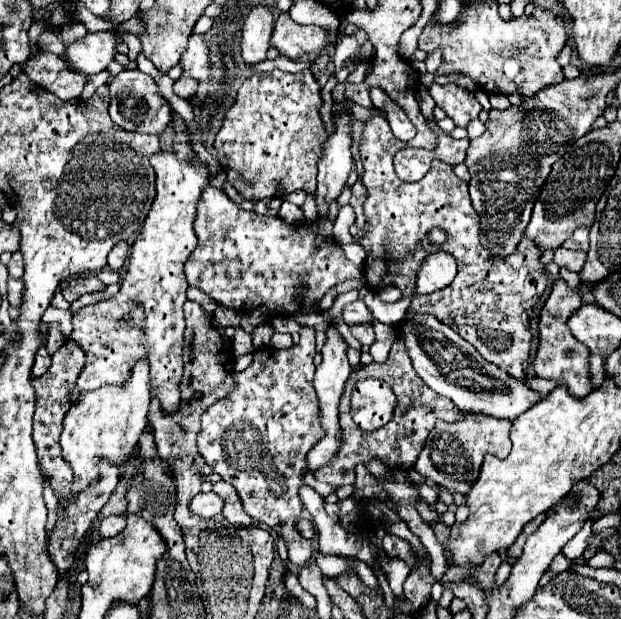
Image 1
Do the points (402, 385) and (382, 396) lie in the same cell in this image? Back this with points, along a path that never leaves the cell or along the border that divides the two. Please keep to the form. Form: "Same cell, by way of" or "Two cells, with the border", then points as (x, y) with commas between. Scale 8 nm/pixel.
Two cells, with the border (367, 433), (382, 429), (388, 425), (389, 421), (392, 421), (397, 398), (386, 381), (374, 377), (355, 383), (351, 396)

